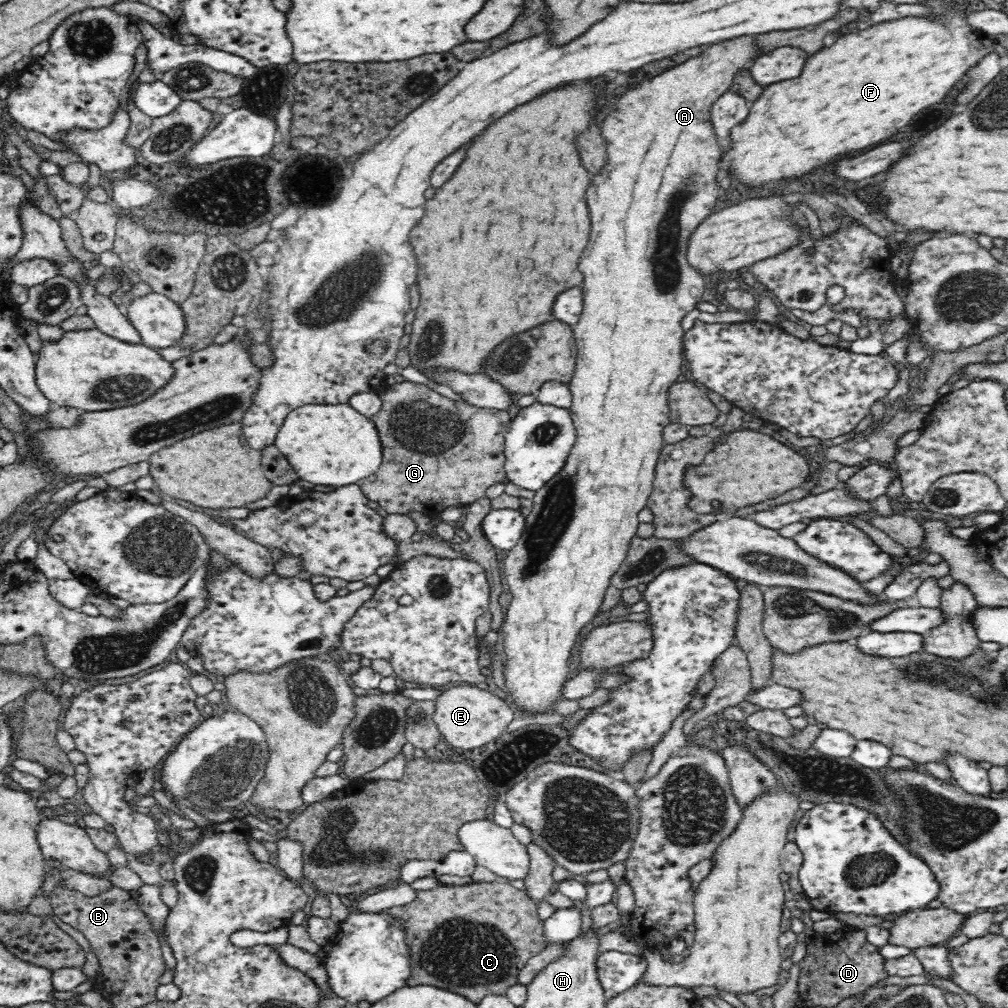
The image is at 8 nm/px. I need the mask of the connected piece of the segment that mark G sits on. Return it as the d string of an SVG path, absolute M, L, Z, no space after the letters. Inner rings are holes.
M403 381L385 386L384 394L380 395L381 409L371 417L377 430L381 447L382 447L382 463L378 466L378 470L372 473L366 480L358 480L357 485L364 491L368 500L377 502L380 508L384 508L387 514L403 514L409 516L411 512L421 512L422 514L431 518L437 517L440 512L450 508L450 506L463 506L478 500L485 496L487 488L502 482L505 479L506 472L504 469L505 456L503 455L503 442L508 432L510 423L510 414L504 410L496 410L491 408L477 407L469 403L462 403L458 401L450 401L447 397L437 393L434 390L426 387L424 384L414 383L410 381Z

